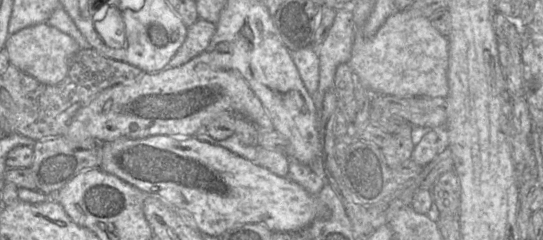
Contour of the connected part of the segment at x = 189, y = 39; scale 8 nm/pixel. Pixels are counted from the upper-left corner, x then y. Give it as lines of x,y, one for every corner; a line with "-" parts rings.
199,18
188,26
187,36
181,47
162,70
179,67
204,52
216,31
216,24

